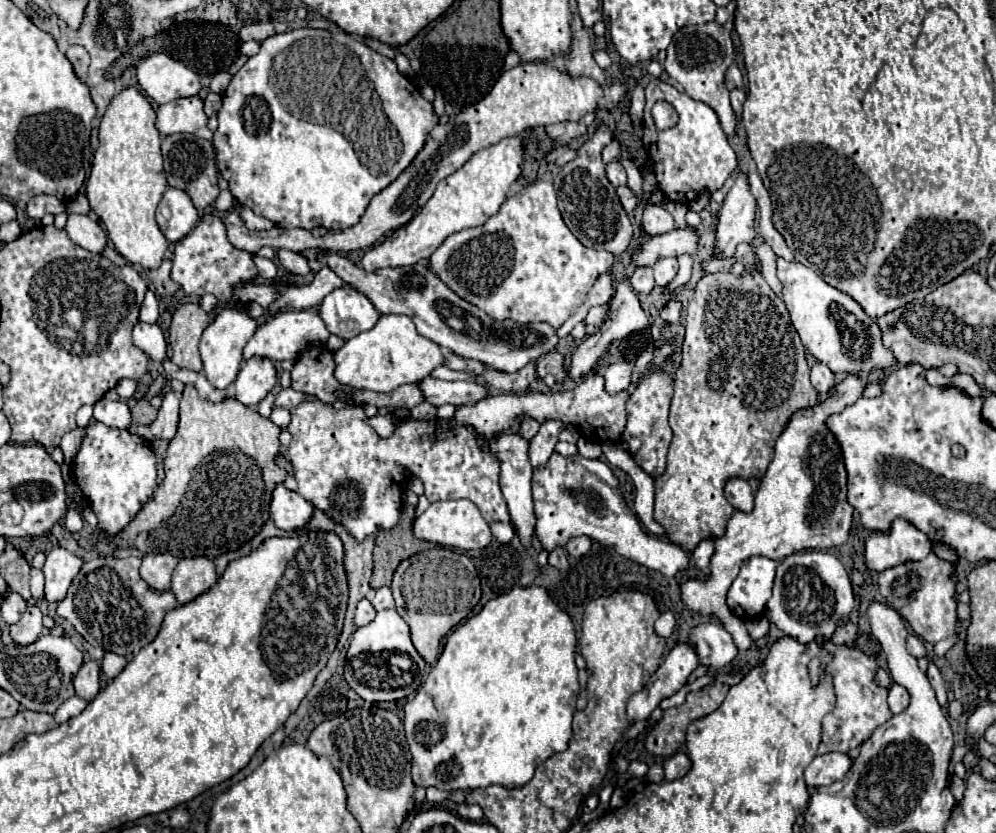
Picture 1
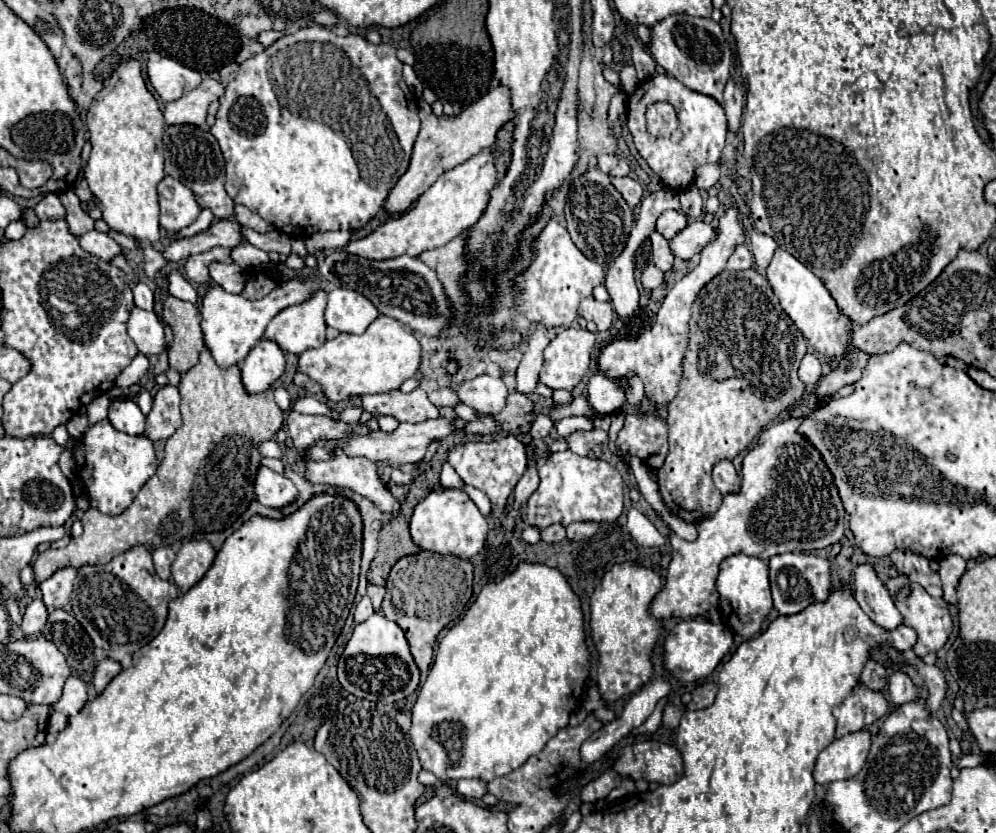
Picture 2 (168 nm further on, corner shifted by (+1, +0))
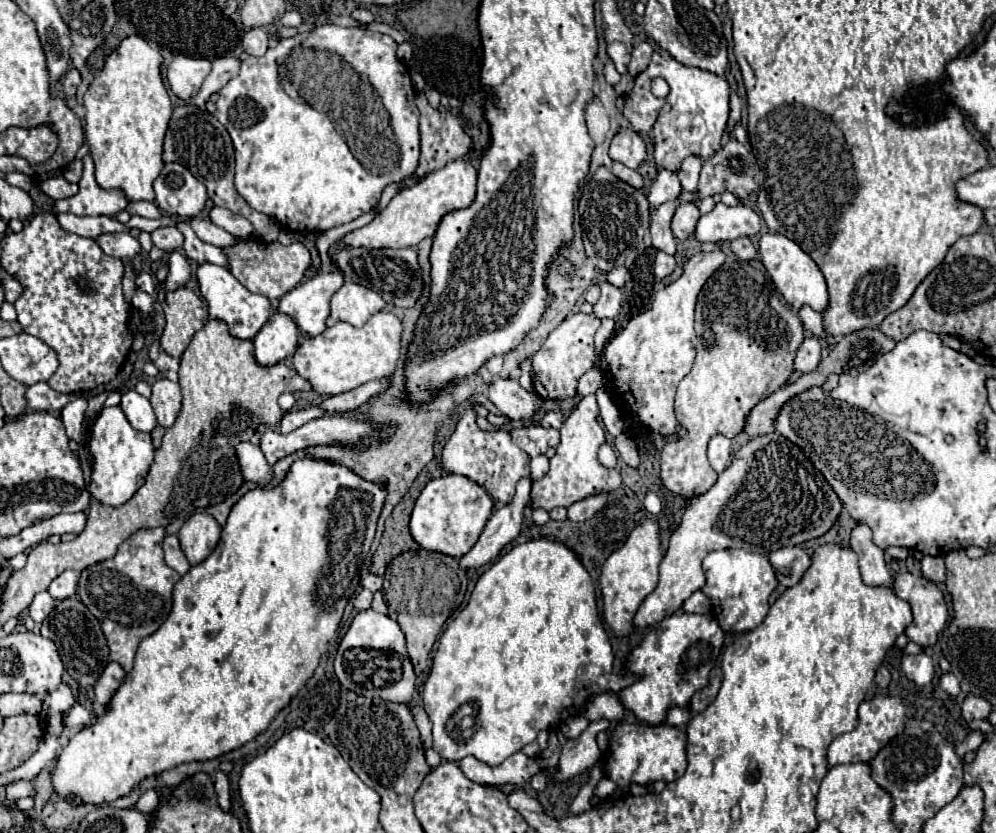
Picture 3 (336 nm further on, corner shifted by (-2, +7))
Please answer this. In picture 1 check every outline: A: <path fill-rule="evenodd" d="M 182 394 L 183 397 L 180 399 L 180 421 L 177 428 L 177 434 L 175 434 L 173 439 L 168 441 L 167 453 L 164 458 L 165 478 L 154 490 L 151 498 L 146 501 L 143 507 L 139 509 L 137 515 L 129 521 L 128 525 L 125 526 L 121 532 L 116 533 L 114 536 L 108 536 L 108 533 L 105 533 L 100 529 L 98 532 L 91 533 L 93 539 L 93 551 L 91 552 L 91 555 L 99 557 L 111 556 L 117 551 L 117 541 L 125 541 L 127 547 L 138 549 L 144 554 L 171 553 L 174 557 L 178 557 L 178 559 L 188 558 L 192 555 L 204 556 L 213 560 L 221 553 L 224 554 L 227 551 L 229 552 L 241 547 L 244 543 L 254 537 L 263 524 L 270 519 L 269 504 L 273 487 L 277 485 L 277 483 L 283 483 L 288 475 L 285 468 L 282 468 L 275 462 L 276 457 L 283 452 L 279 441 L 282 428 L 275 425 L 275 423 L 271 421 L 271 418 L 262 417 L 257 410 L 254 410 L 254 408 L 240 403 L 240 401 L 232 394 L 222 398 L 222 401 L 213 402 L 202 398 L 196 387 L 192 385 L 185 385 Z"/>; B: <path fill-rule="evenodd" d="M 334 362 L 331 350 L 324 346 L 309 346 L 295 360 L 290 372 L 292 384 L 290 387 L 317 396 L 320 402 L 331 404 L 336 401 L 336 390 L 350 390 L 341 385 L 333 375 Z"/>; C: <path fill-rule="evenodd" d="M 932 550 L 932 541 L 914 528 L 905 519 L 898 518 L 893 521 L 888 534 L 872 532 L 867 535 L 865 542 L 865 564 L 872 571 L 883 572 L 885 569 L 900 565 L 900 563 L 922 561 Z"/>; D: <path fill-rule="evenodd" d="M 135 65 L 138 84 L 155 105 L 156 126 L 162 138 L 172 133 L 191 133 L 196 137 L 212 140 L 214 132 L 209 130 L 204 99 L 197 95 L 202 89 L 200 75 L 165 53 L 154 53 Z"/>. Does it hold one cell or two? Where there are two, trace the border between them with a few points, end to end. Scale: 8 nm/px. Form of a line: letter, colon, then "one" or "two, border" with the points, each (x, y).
A: one
B: one
C: one
D: two, border (196, 95), (181, 96), (158, 104), (155, 107)

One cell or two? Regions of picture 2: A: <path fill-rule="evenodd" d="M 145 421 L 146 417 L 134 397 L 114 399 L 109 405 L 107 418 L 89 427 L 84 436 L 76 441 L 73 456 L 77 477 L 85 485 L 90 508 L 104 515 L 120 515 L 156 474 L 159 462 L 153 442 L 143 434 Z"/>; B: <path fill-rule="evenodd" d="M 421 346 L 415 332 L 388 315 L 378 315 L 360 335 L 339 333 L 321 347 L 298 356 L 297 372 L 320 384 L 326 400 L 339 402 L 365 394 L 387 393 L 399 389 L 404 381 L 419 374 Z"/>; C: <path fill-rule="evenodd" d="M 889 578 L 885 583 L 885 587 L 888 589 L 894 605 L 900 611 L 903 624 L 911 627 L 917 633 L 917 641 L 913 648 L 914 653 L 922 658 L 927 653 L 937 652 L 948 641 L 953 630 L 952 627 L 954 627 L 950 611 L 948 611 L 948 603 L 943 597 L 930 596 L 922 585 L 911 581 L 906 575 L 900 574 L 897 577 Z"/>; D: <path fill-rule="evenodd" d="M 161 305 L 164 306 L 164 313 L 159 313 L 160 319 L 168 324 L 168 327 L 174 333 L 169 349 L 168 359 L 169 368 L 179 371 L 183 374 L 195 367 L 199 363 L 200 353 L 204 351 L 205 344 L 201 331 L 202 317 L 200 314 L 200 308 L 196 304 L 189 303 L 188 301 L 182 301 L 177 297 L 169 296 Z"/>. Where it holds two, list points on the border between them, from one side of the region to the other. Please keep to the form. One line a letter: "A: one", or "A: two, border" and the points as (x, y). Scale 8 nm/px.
A: two, border (107, 418), (118, 430), (129, 434), (142, 434)
B: one
C: one
D: one

